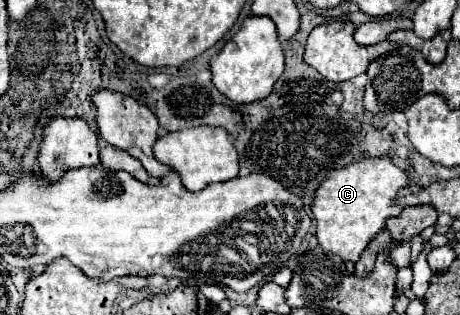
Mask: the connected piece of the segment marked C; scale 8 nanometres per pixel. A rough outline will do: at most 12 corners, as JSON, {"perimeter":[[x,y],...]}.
{"perimeter":[[361,158],[315,192],[317,240],[357,262],[407,176]]}

